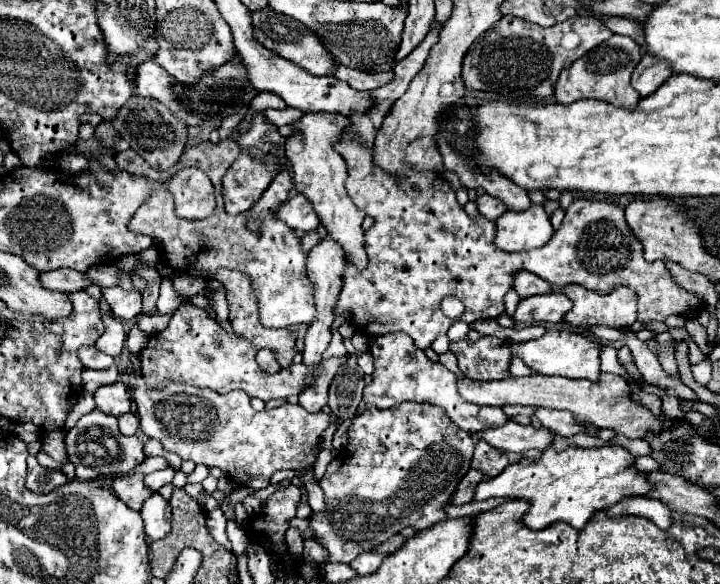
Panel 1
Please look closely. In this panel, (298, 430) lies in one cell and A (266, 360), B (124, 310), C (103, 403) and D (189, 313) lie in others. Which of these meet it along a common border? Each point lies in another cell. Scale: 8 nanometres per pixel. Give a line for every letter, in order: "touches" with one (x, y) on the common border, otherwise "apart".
A: apart
B: apart
C: touches (128, 386)
D: touches (192, 385)

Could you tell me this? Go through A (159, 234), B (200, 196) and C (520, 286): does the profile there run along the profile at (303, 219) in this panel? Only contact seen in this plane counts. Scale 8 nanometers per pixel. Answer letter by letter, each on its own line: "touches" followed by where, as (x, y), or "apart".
A: touches (282, 219)
B: apart
C: apart

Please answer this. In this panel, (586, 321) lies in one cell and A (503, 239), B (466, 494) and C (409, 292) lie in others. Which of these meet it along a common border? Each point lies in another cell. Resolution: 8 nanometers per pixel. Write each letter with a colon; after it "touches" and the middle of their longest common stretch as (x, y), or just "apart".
A: apart
B: apart
C: touches (606, 293)

